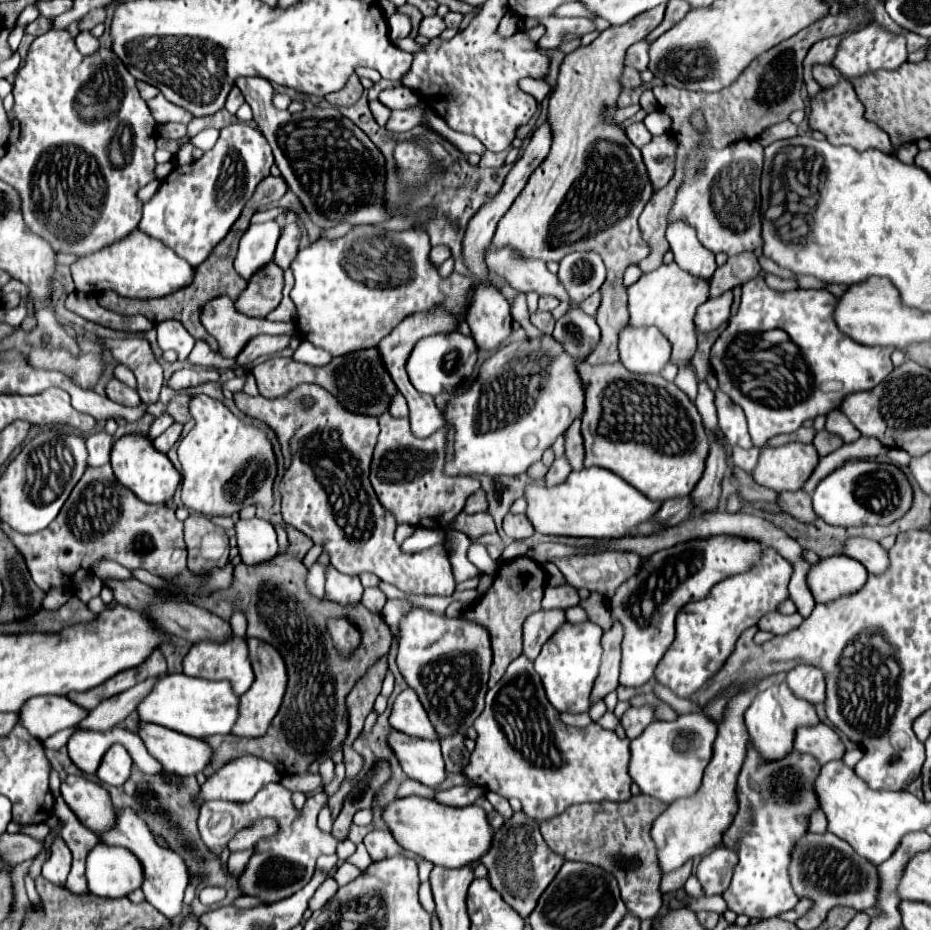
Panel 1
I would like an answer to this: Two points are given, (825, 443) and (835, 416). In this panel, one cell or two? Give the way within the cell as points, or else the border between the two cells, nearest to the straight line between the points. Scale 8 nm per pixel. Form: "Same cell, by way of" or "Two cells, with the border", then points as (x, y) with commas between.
Two cells, with the border (825, 429), (829, 433), (839, 436), (842, 439), (843, 444)

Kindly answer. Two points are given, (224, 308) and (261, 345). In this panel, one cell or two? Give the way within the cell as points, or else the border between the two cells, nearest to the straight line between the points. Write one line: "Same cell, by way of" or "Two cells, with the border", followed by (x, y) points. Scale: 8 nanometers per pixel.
Two cells, with the border (235, 359), (242, 350), (245, 350), (245, 347), (247, 347), (248, 342), (252, 341), (252, 338), (261, 335), (289, 334), (295, 329)

